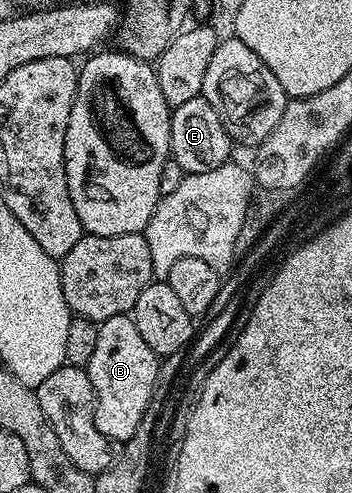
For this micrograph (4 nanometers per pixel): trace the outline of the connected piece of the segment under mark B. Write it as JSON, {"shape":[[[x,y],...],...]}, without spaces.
{"shape":[[[115,315],[100,322],[99,339],[87,370],[94,388],[94,425],[113,443],[130,441],[151,403],[151,391],[159,368],[159,358],[135,327],[132,316]]]}

